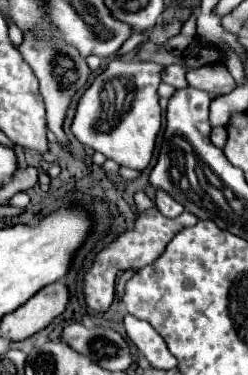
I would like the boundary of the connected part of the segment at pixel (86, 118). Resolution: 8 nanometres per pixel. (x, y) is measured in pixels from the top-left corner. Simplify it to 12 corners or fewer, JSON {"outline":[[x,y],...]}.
{"outline":[[113,57],[77,101],[75,139],[143,171],[161,129],[157,63]]}

